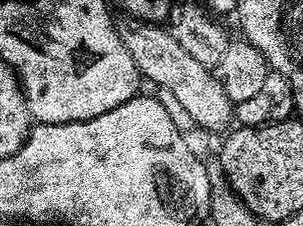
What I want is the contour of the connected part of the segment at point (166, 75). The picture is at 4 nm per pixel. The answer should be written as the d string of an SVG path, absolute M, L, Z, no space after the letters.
M131 16L121 19L116 22L116 31L126 48L131 65L137 71L140 69L154 85L161 86L188 113L190 121L197 122L204 130L227 131L234 122L234 104L230 96L226 96L226 88L222 88L215 73L198 64L198 60L190 60L186 48L178 44L175 33L168 31L167 34L163 25Z

